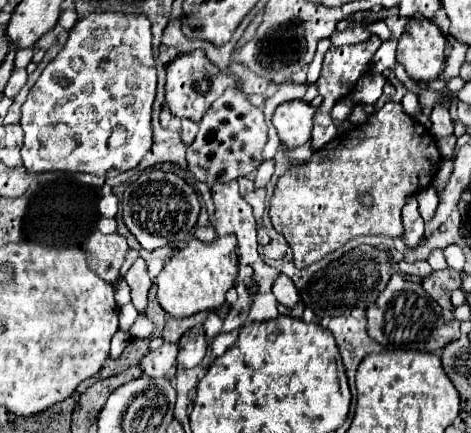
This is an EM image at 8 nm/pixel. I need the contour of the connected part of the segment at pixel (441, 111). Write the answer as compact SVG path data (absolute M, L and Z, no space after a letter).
M436 106L430 114L430 120L432 120L430 132L436 134L436 138L444 138L454 132L454 122L452 122L446 106Z

